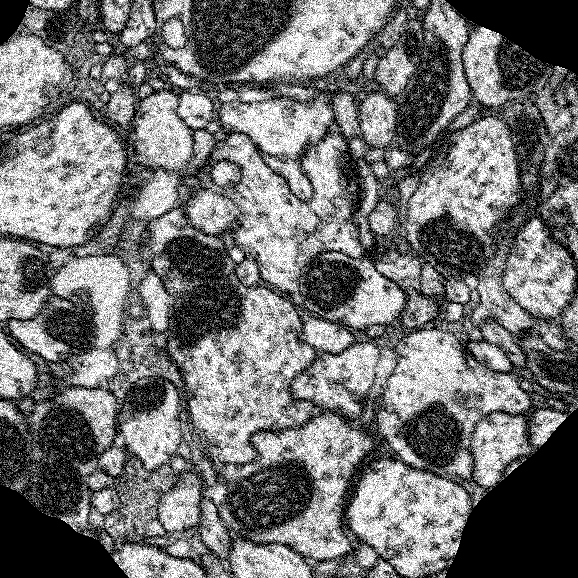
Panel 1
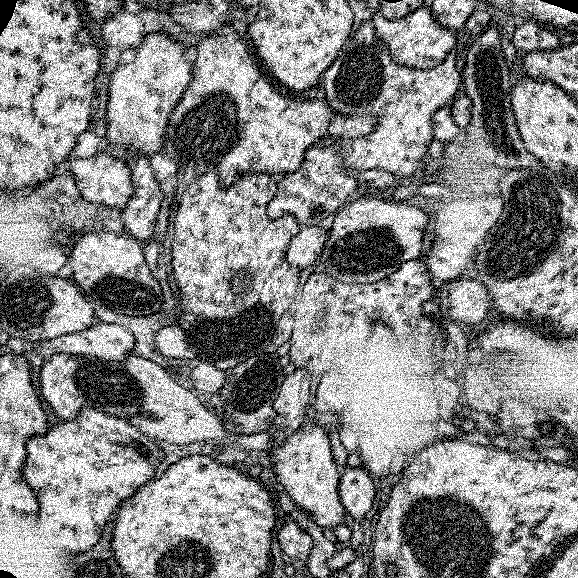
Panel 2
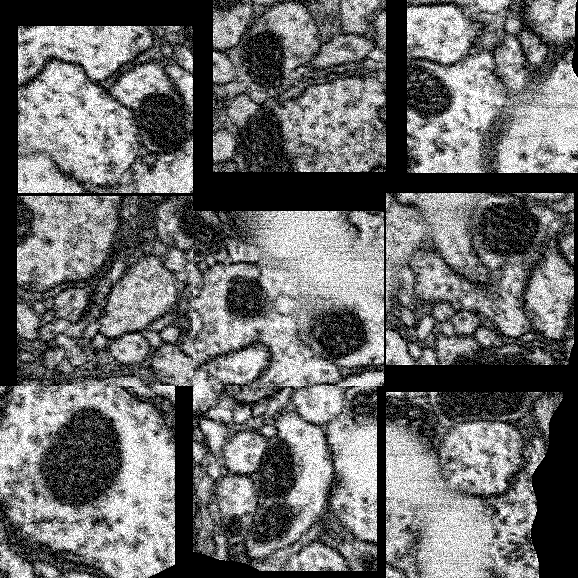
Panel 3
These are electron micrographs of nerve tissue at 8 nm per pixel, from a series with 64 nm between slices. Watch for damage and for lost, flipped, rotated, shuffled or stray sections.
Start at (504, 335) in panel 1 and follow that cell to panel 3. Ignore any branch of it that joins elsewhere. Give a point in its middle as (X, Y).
(486, 338)

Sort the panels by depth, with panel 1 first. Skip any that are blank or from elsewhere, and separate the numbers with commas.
1, 2, 3

